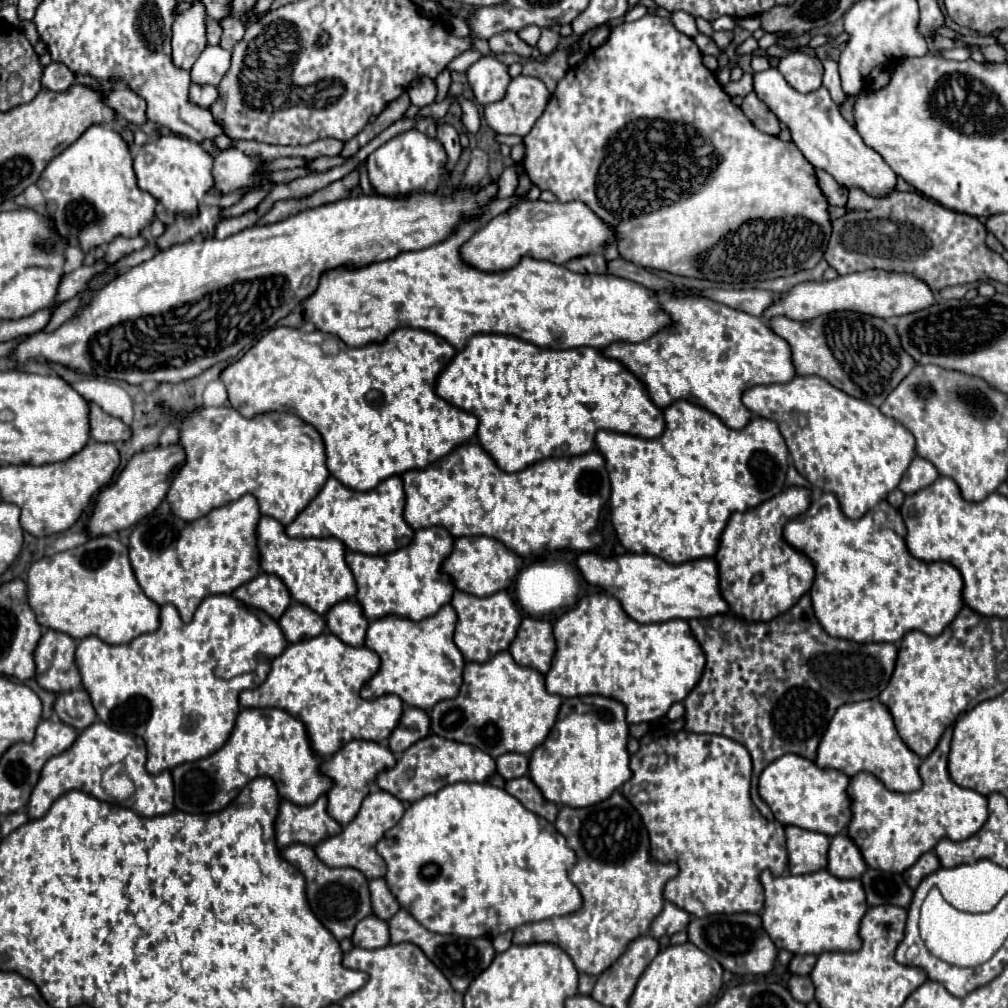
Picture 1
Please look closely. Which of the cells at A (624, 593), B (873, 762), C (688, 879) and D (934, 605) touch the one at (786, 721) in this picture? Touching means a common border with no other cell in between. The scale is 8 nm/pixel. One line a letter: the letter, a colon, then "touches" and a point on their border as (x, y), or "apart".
A: touches (708, 615)
B: touches (832, 717)
C: touches (751, 765)
D: touches (840, 637)

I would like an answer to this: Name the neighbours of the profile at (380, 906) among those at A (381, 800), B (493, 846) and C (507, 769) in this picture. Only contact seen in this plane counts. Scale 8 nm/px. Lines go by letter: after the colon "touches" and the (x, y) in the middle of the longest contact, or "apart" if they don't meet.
A: touches (376, 878)
B: touches (392, 893)
C: apart

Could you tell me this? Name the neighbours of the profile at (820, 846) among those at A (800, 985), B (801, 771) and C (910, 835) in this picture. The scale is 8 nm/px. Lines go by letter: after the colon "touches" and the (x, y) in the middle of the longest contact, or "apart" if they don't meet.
A: apart
B: touches (809, 830)
C: apart

